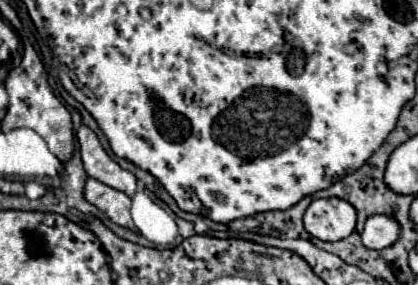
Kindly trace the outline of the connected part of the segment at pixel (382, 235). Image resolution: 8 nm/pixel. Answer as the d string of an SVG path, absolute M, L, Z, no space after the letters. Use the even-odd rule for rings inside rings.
M379 214L365 222L365 228L361 232L361 242L365 248L371 250L383 250L391 246L399 238L399 226L393 218Z

